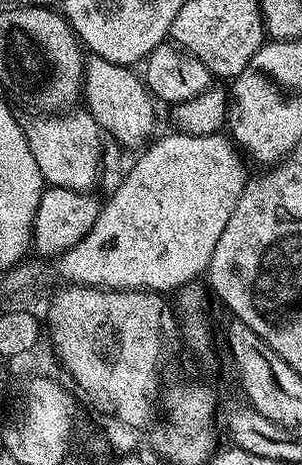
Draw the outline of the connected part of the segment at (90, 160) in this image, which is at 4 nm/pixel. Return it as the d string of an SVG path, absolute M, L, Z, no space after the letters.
M75 108L70 112L51 112L46 116L35 116L39 118L26 119L23 122L23 131L27 137L27 143L29 144L29 152L33 152L33 160L37 160L37 168L41 168L41 176L43 177L44 183L48 187L60 186L66 190L78 190L80 192L91 192L96 188L95 185L99 182L99 161L103 158L103 141L105 141L105 135L102 130L100 130L97 120L93 120L93 116L86 108Z

